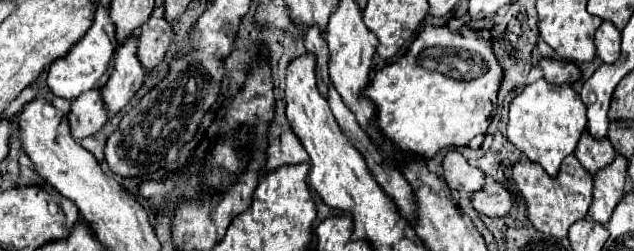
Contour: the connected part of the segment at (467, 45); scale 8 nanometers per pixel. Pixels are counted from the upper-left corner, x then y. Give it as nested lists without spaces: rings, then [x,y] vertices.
[[[423,26],[407,54],[379,70],[373,82],[365,88],[365,94],[379,104],[377,126],[381,132],[391,138],[401,152],[425,160],[435,156],[441,148],[467,146],[477,134],[487,132],[501,78],[503,70],[493,54],[491,42],[481,38],[475,30],[451,32],[447,26]]]

